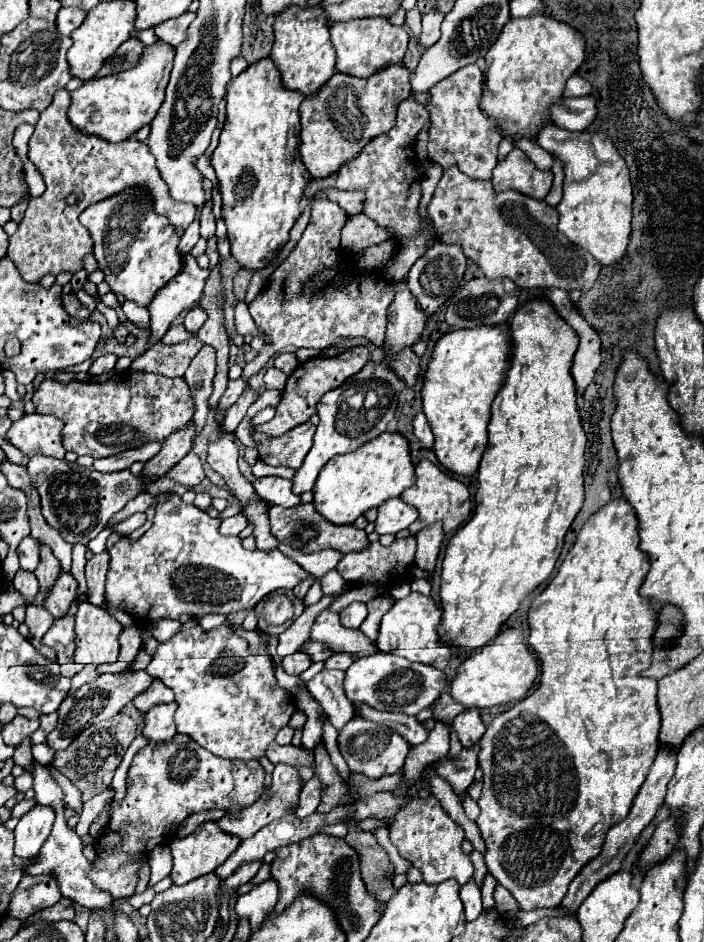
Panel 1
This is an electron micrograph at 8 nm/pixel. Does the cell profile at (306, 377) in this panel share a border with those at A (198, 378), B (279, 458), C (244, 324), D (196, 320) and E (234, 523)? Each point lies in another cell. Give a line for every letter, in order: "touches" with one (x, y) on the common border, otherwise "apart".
A: apart
B: touches (284, 433)
C: apart
D: apart
E: apart

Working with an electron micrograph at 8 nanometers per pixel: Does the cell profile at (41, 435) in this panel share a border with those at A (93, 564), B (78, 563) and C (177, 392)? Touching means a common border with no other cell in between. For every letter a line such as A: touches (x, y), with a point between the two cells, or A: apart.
A: apart
B: apart
C: touches (62, 426)

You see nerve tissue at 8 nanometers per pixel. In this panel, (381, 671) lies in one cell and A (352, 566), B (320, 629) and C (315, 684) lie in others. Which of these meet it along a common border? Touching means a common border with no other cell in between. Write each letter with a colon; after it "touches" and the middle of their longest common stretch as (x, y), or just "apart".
A: apart
B: touches (367, 655)
C: touches (345, 690)

